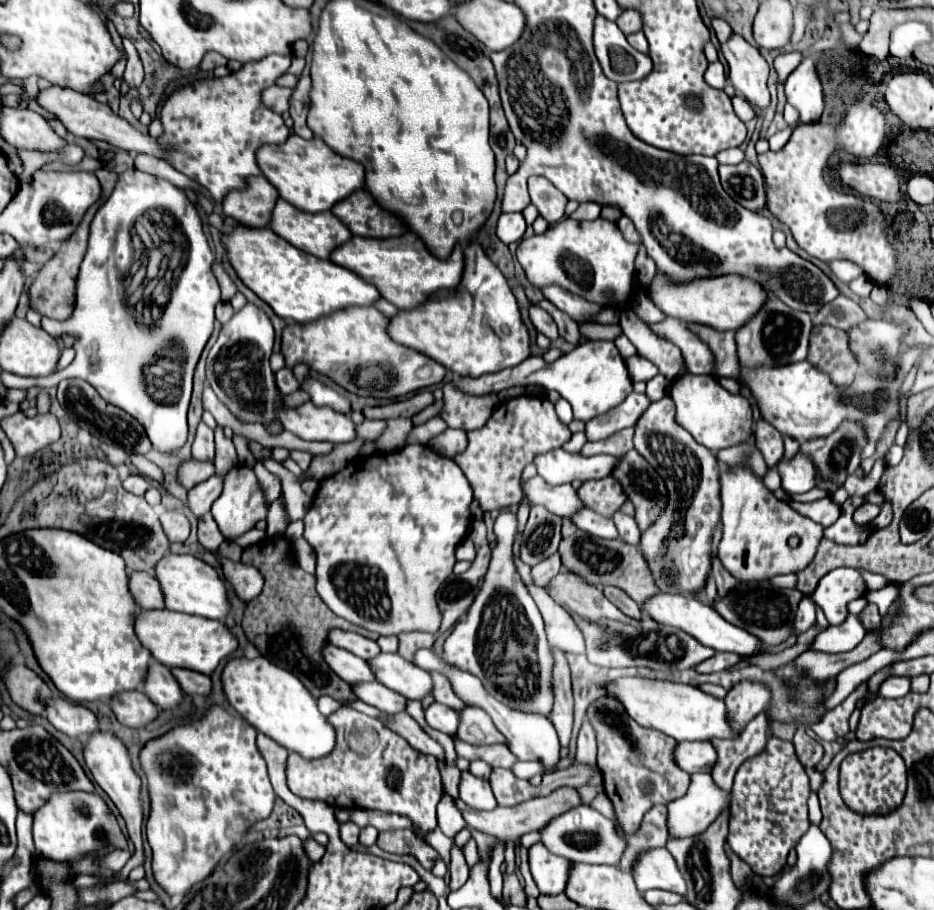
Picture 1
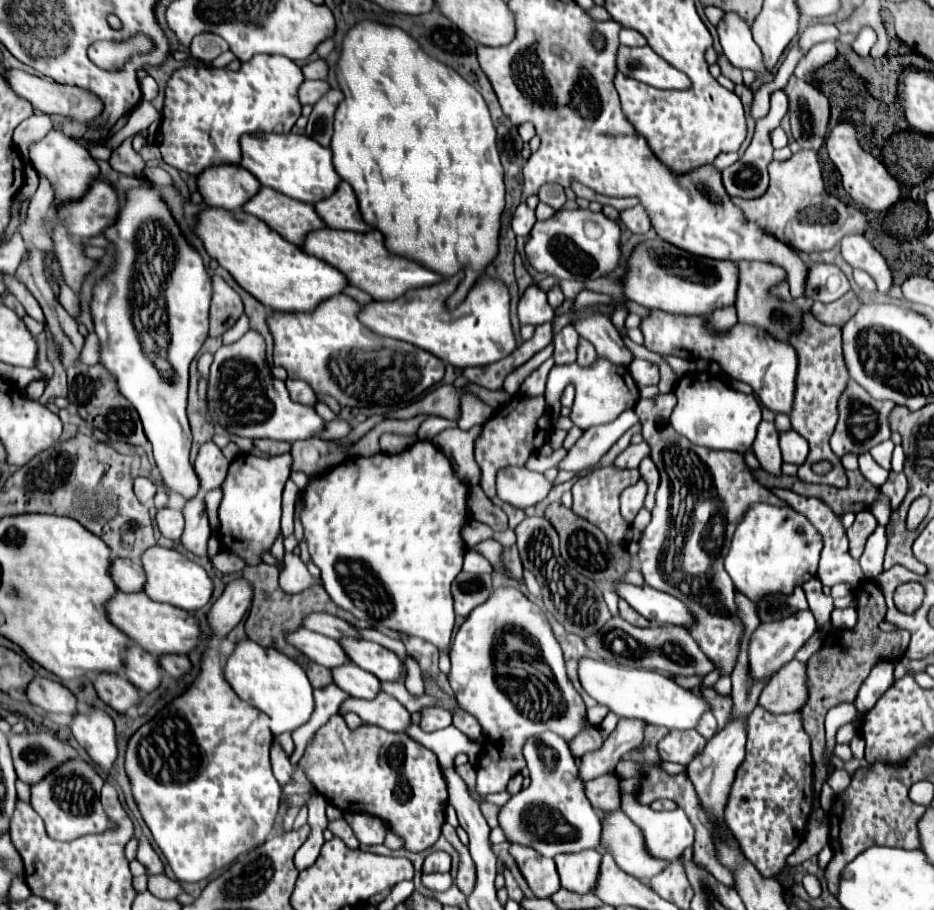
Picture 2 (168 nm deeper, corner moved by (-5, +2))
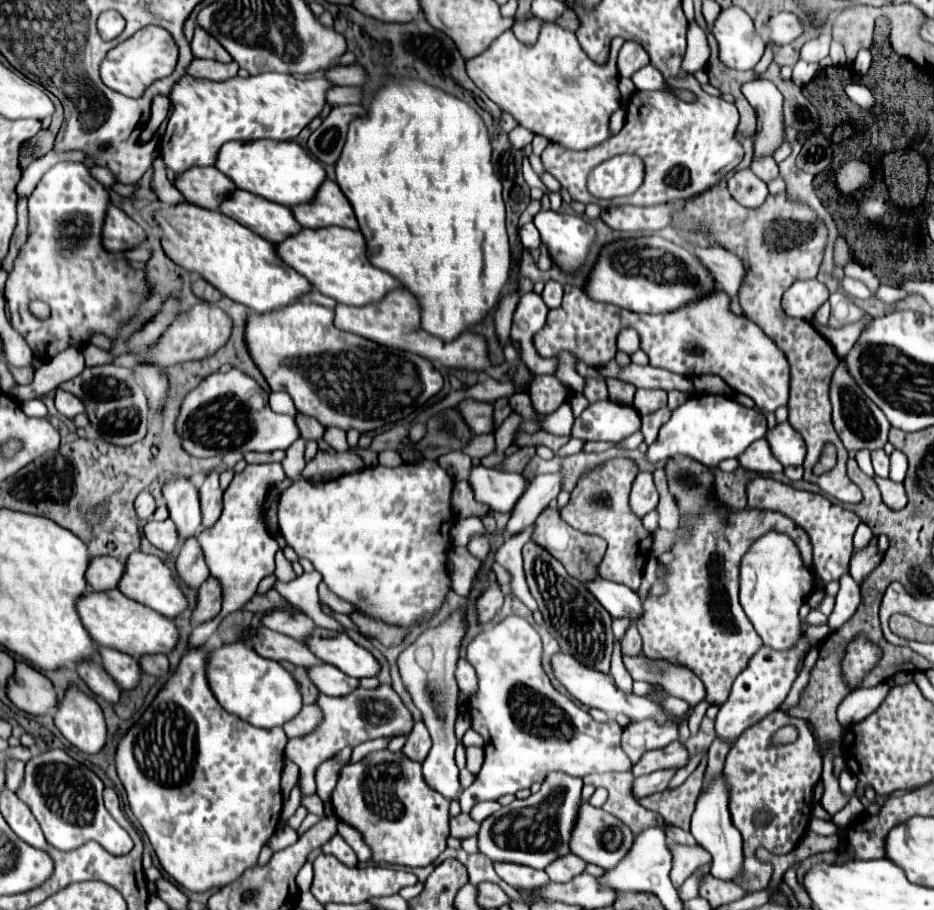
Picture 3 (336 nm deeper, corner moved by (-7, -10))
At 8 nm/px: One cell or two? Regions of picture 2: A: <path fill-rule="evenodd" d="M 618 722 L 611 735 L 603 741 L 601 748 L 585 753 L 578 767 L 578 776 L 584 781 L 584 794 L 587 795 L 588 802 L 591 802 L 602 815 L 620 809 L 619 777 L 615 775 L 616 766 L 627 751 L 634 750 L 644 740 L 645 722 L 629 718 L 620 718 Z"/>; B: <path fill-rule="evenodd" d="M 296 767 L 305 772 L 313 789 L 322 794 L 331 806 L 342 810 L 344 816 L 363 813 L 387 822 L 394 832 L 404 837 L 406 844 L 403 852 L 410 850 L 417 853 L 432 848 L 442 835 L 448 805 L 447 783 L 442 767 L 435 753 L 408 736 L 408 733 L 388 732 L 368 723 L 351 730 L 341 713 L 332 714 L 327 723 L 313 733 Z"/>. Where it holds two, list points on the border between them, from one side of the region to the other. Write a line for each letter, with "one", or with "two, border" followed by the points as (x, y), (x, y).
A: two, border (614, 775), (603, 774), (584, 781)
B: one

